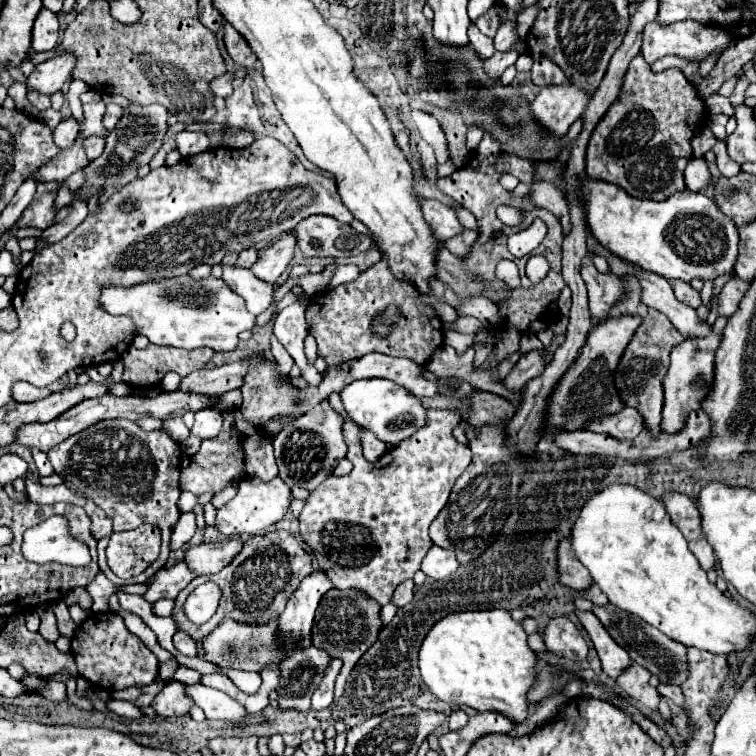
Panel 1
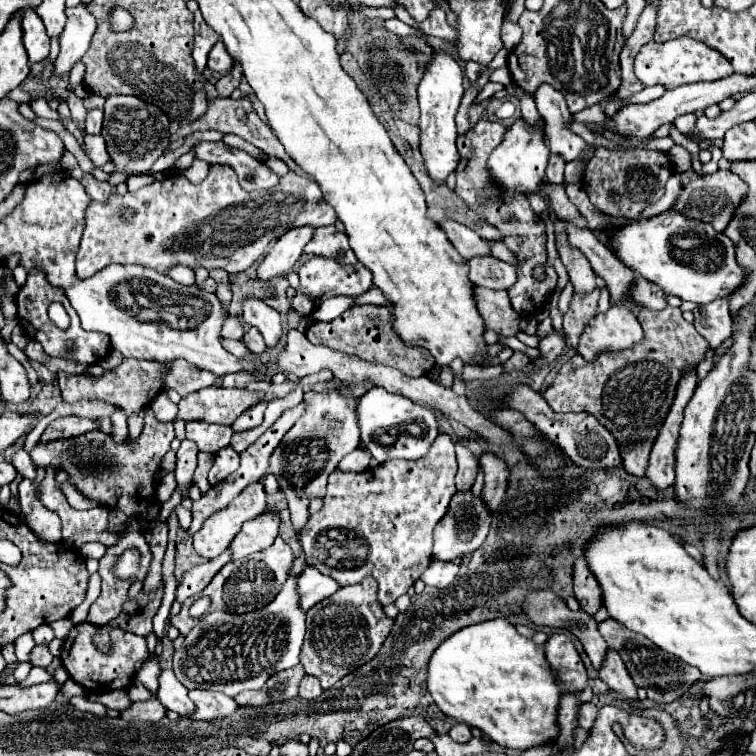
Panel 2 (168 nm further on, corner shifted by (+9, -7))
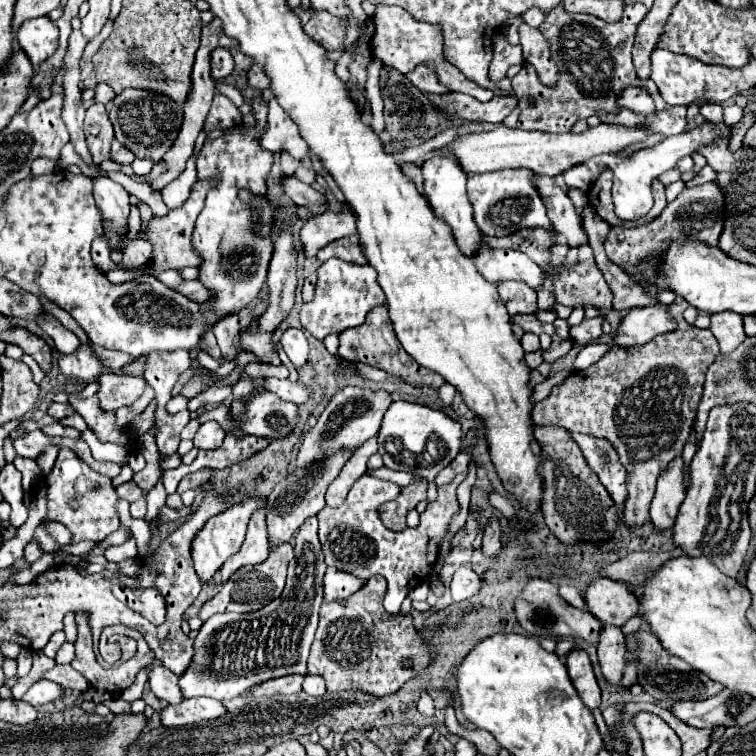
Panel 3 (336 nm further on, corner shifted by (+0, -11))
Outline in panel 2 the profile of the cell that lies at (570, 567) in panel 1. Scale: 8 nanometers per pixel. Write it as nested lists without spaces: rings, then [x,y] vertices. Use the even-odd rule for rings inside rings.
[[[577,557],[573,563],[573,593],[581,605],[581,609],[589,615],[595,615],[601,607],[601,589],[593,579],[583,557]]]

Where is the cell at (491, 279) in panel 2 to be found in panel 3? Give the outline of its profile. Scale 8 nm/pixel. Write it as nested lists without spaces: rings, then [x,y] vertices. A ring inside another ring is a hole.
[[[506,281],[498,285],[498,293],[510,315],[528,315],[536,313],[536,291],[532,291],[526,283]]]

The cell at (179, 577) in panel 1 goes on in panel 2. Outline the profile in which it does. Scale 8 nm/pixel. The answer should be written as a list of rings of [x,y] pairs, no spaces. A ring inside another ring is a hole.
[[[225,551],[225,553],[221,553],[219,557],[215,557],[215,559],[211,559],[211,561],[205,561],[205,563],[201,563],[201,565],[195,565],[195,567],[187,569],[187,571],[183,573],[183,577],[181,577],[179,587],[177,587],[177,601],[183,603],[187,597],[203,591],[203,589],[207,587],[207,583],[215,577],[215,573],[217,573],[225,563],[229,563],[229,557],[231,557],[229,551]]]

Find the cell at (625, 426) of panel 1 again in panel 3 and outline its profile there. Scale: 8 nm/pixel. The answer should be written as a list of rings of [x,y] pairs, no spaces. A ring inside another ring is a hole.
[[[576,433],[572,437],[580,445],[588,465],[600,477],[600,483],[606,487],[606,491],[614,499],[616,507],[622,509],[624,501],[628,497],[628,491],[626,491],[626,475],[628,473],[624,471],[624,465],[620,463],[614,447],[606,439],[598,439],[598,437],[590,437],[590,435]]]

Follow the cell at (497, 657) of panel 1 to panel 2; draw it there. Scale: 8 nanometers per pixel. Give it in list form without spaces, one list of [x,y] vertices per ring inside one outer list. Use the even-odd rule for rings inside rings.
[[[491,619],[491,621],[483,621],[483,623],[475,623],[471,627],[463,627],[463,631],[455,631],[453,635],[449,635],[431,655],[429,663],[427,663],[427,691],[431,693],[435,705],[451,719],[459,721],[459,723],[467,723],[471,727],[477,727],[481,729],[483,733],[489,735],[489,739],[493,739],[495,743],[507,747],[507,749],[531,749],[531,747],[537,747],[537,745],[543,745],[543,743],[549,743],[551,739],[555,739],[559,735],[559,729],[557,729],[557,703],[559,703],[559,697],[561,697],[561,691],[559,687],[555,685],[555,679],[553,679],[553,671],[543,655],[543,647],[537,649],[537,645],[519,635],[515,631],[515,627],[507,621],[507,619]]]

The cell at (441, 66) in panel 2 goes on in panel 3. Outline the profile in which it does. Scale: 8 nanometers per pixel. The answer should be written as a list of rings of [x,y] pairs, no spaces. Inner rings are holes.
[[[434,157],[424,163],[422,167],[424,175],[424,197],[428,199],[428,205],[432,207],[434,215],[442,219],[450,229],[456,239],[458,249],[462,255],[472,257],[480,247],[482,247],[482,235],[472,219],[472,205],[466,197],[466,175],[452,157]]]

